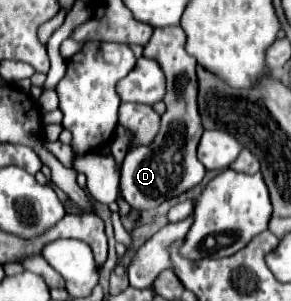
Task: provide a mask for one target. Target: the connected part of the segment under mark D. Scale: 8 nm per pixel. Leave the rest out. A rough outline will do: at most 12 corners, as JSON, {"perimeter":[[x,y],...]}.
{"perimeter":[[181,27],[145,57],[167,77],[161,131],[127,153],[125,201],[147,211],[199,185],[197,61]]}

